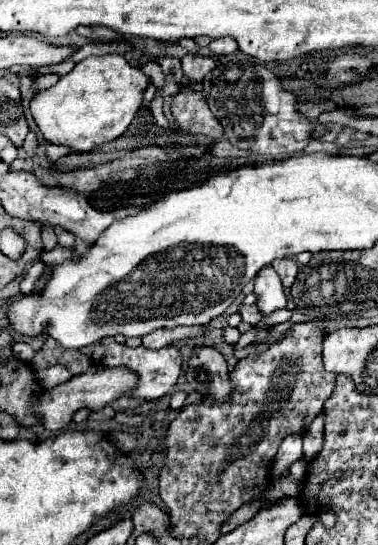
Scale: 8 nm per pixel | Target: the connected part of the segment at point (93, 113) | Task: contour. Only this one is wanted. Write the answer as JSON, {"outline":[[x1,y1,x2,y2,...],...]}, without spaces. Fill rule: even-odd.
{"outline":[[107,54,107,56,89,56,81,60,69,74,61,76,59,82,47,90,41,90,31,100,31,116,37,122,43,138,49,144,57,146,69,146,73,152,91,152,95,146,101,146,105,142,111,142,129,128,133,122,141,102,143,92,149,84,149,78,139,70,127,64,127,60,119,54]]}

